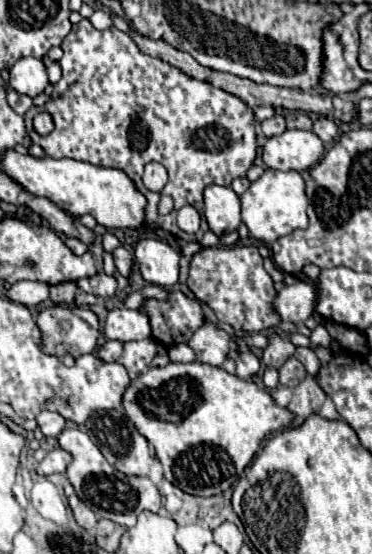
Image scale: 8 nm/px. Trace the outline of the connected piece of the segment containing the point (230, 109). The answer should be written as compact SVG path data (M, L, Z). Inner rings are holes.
M81 19L81 23L73 25L71 33L61 43L63 57L59 61L63 69L63 77L53 87L53 101L45 103L43 109L53 115L55 129L47 137L39 137L31 125L33 115L39 111L39 107L33 107L25 115L25 125L31 141L35 145L41 145L43 151L53 159L73 157L77 161L101 165L101 167L113 167L127 173L127 177L135 183L135 187L147 197L145 207L145 223L139 231L151 231L151 227L161 227L171 235L177 235L185 241L201 241L201 237L209 231L205 217L203 217L203 191L207 185L223 185L229 187L233 179L243 177L247 169L253 165L257 157L257 139L255 139L255 117L253 111L235 95L213 87L211 83L197 81L177 67L145 55L137 43L131 39L129 33L123 33L115 27L109 27L105 31L97 31L89 19ZM149 161L157 161L165 165L169 171L169 181L163 187L163 193L171 193L175 201L175 209L161 217L157 213L159 193L153 193L145 189L141 183L143 167ZM183 205L193 205L201 215L201 231L195 235L189 235L181 231L175 223L177 211Z

